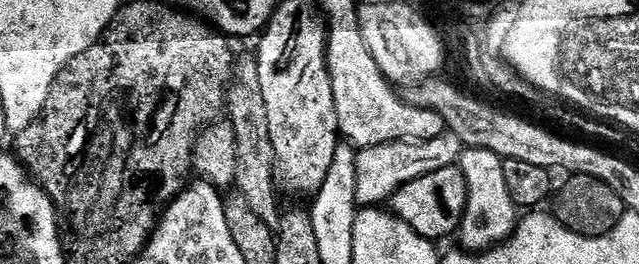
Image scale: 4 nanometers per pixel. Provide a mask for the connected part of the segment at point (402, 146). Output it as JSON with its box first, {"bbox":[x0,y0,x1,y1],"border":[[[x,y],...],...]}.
{"bbox":[356,132,463,207],"border":[[[449,132],[423,142],[403,140],[359,149],[356,162],[356,200],[359,207],[381,207],[382,201],[385,198],[386,201],[393,199],[394,193],[404,184],[420,180],[432,172],[440,172],[440,168],[458,166],[462,160],[463,149],[460,136]]]}

